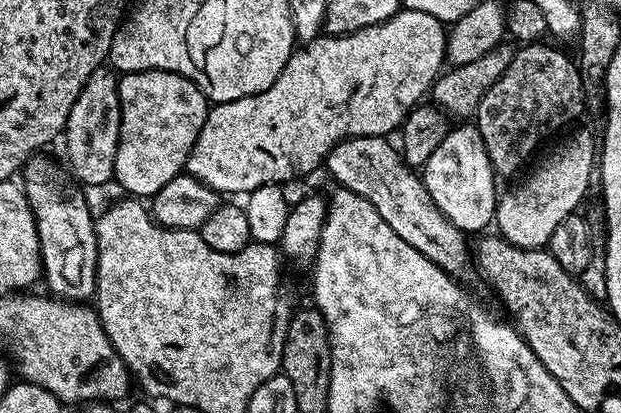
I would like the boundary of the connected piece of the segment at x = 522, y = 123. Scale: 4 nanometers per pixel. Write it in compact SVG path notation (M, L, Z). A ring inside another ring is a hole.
M540 41L520 46L513 61L509 61L509 69L505 69L493 89L481 97L475 110L473 119L485 141L496 176L521 170L546 135L562 132L566 123L573 122L585 111L583 79L576 60L545 44Z

